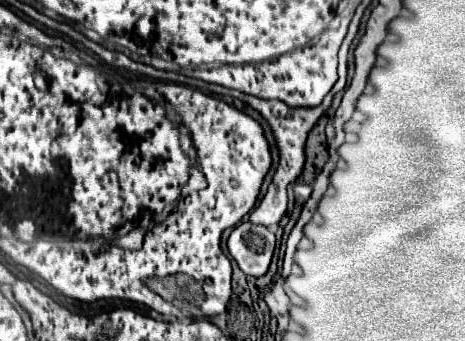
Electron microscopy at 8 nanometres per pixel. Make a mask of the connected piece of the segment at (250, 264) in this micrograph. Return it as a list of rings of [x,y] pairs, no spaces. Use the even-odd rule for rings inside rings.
[[[242,222],[228,238],[228,252],[244,274],[264,276],[274,254],[274,234],[266,226]]]

